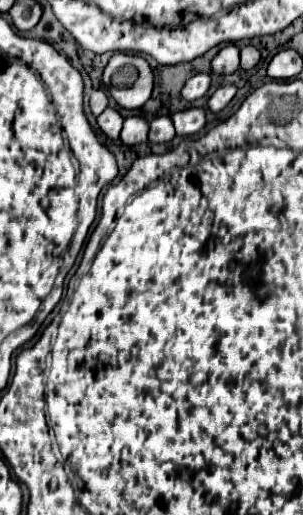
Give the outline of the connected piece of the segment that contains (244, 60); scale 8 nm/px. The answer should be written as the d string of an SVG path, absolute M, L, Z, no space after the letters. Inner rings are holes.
M247 45L241 49L241 69L255 67L259 63L259 59L261 59L261 53L253 45Z

